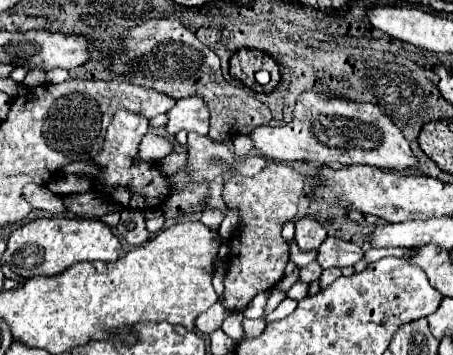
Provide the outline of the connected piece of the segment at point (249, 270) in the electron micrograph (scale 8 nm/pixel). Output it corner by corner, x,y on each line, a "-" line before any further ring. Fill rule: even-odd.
272,160
260,174
256,176
240,176
232,174
224,184
224,202
228,208
236,208
240,212
240,224
232,244
230,270
224,280
224,298
222,304
230,312
242,312
248,302
258,292
266,292
274,288
284,278
284,268
288,262
288,244
280,236
282,224
294,220
296,204
302,196
306,176
284,162
-
240,254
240,256
238,256

